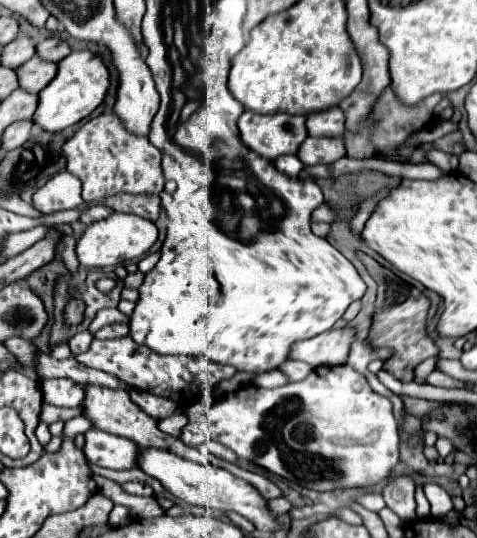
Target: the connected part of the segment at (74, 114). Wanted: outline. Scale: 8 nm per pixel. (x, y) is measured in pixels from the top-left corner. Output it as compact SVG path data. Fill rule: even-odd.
M90 50L70 52L66 58L62 58L58 62L58 72L56 72L54 80L50 82L50 86L46 86L44 90L38 92L38 106L32 114L32 122L36 126L40 126L44 132L50 132L50 134L60 132L60 130L80 122L96 106L100 106L106 96L108 86L110 86L108 68L94 52L90 52Z

